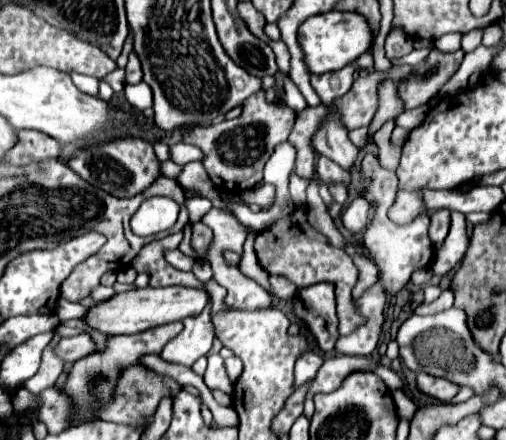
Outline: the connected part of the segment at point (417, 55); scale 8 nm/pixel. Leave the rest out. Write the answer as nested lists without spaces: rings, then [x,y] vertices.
[[[424,48],[413,50],[408,55],[400,58],[400,59],[393,59],[391,62],[393,65],[403,65],[408,64],[412,65],[413,67],[418,67],[418,65],[422,65],[425,59],[429,55],[433,48]]]

